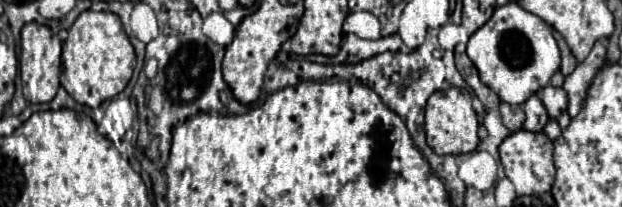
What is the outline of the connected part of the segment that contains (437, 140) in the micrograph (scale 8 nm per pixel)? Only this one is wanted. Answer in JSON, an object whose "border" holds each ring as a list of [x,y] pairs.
{"border":[[[451,86],[447,90],[435,92],[427,100],[425,134],[427,134],[427,144],[435,150],[435,154],[445,156],[445,154],[463,154],[477,150],[479,144],[477,130],[479,130],[479,118],[471,106],[471,94],[465,88]]]}

